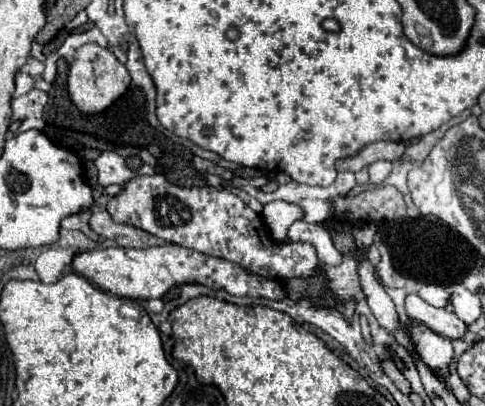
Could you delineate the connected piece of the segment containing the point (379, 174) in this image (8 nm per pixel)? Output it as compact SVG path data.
M379 161L379 163L369 165L371 183L373 183L373 185L381 185L381 183L387 179L387 175L391 173L391 167L393 167L391 161Z

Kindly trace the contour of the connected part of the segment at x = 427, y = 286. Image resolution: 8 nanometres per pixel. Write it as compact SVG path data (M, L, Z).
M423 283L421 289L417 291L417 295L433 307L447 307L451 303L449 291L443 285L435 285L435 283Z

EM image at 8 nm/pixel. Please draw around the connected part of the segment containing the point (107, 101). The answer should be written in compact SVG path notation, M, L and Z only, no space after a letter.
M87 43L77 49L75 61L71 63L71 69L69 69L67 85L69 85L69 97L79 107L79 111L101 113L127 91L129 83L131 83L131 77L127 67L119 63L117 57L107 47L101 47L97 43Z

